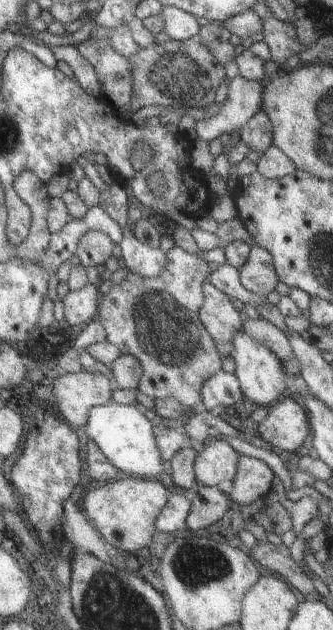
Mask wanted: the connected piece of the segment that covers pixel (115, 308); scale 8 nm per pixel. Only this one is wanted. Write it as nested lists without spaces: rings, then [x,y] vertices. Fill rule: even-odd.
[[[173,246],[166,251],[164,269],[156,277],[142,277],[130,272],[124,280],[113,284],[108,293],[99,297],[94,317],[104,328],[104,341],[114,345],[121,354],[132,355],[138,361],[140,377],[136,389],[151,399],[176,399],[182,407],[197,407],[200,402],[199,386],[221,369],[222,357],[214,349],[212,339],[208,337],[198,319],[198,307],[204,301],[200,287],[207,281],[210,273],[208,265],[201,258],[196,259],[194,255]]]

